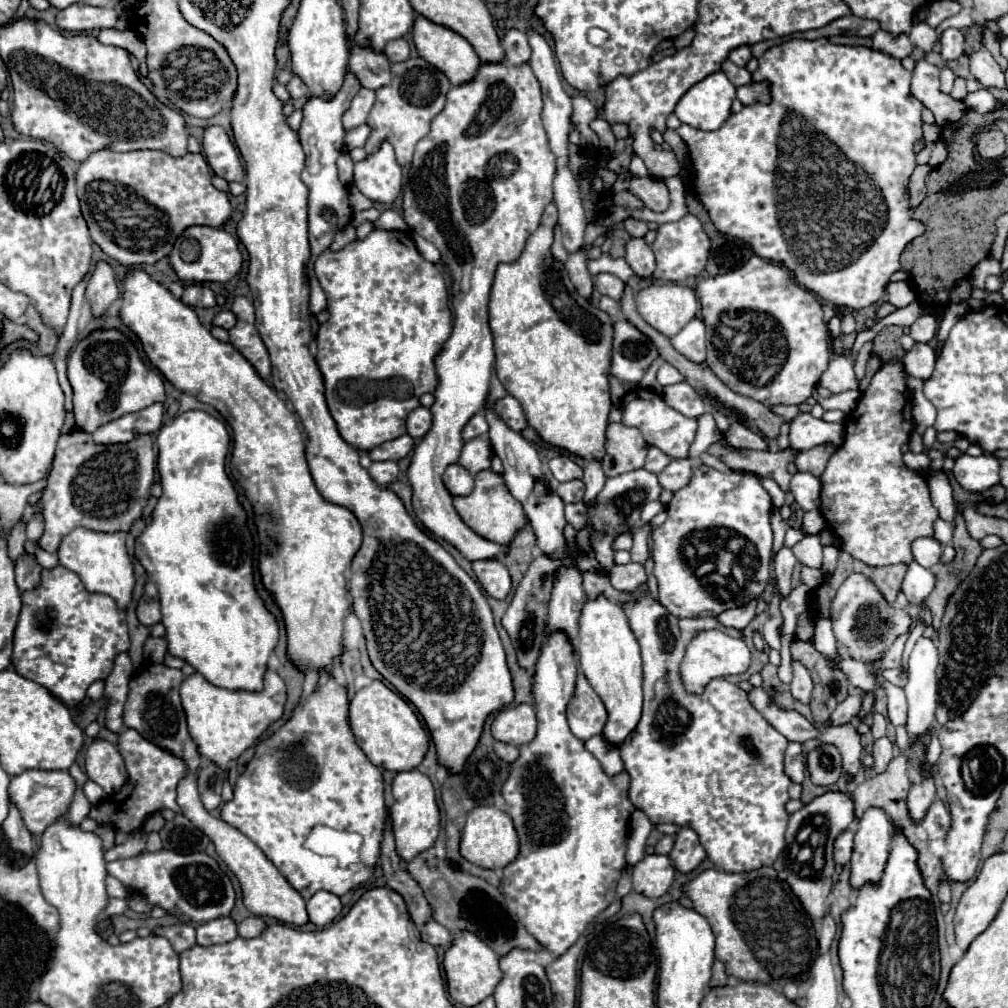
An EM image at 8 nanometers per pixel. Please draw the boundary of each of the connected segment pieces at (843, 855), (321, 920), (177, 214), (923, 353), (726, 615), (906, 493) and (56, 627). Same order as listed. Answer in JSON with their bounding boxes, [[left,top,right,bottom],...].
[[834,830,854,866],[308,892,342,926],[76,150,232,268],[902,342,936,378],[718,598,758,630],[820,362,938,566],[12,568,130,706]]

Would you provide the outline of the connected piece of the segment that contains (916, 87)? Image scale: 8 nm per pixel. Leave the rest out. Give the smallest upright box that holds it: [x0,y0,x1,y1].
[912,60,966,126]

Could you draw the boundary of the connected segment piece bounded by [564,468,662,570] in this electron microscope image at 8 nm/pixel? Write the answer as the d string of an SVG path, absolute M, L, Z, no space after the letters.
M638 468L638 470L632 470L632 472L626 472L626 474L620 474L620 476L614 476L614 478L608 478L602 492L598 494L596 498L596 506L590 508L586 506L584 502L576 502L576 504L568 504L564 508L566 512L566 520L576 528L580 530L584 524L592 524L596 528L596 538L592 542L592 548L594 548L594 558L602 564L602 568L612 568L614 566L614 552L612 552L612 540L620 534L626 534L628 530L632 530L636 524L640 524L640 510L646 502L650 500L658 500L662 488L658 484L658 476L654 472L648 472L644 468Z

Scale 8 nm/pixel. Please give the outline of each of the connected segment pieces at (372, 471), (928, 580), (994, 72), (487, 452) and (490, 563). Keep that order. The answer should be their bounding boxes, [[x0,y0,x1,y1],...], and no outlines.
[[368,462,400,486],[902,562,936,606],[970,48,1006,90],[458,436,492,476],[472,560,512,600]]

